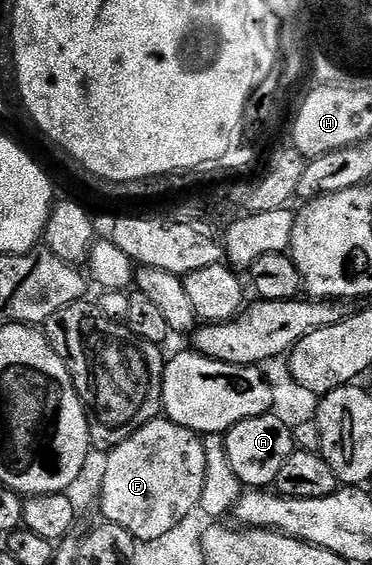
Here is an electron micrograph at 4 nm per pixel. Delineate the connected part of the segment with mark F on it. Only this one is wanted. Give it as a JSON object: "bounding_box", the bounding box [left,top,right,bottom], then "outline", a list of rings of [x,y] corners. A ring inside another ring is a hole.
{"bounding_box":[102,419,206,542],"outline":[[[165,419],[149,421],[124,443],[105,454],[102,513],[107,522],[124,527],[135,542],[161,542],[201,503],[206,455],[203,438]]]}

